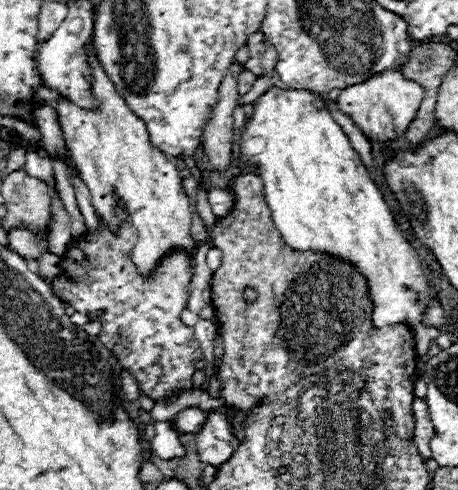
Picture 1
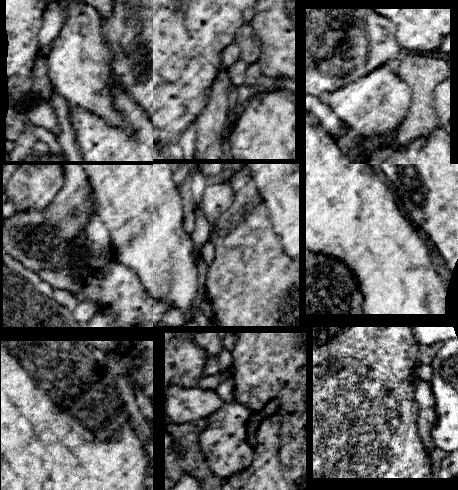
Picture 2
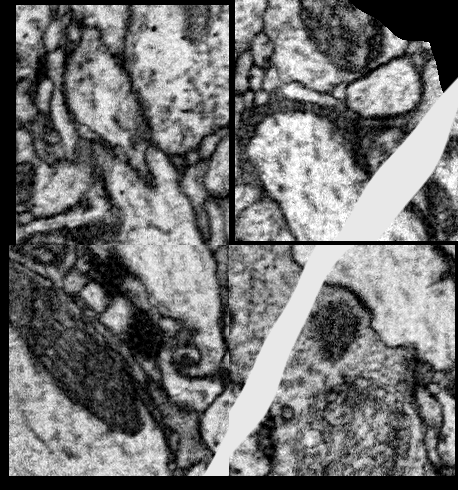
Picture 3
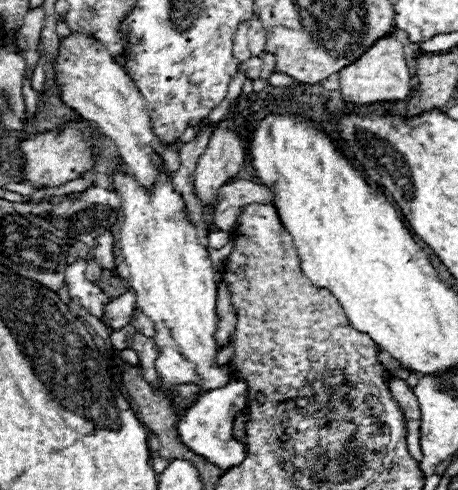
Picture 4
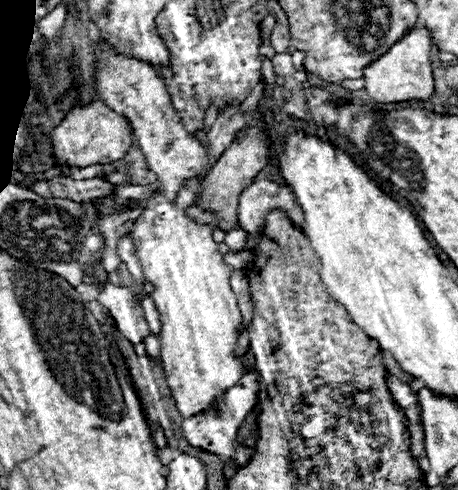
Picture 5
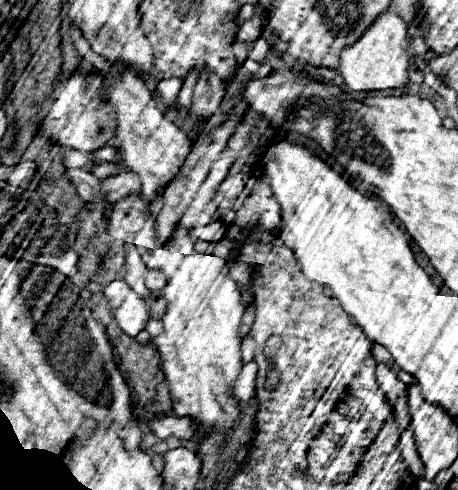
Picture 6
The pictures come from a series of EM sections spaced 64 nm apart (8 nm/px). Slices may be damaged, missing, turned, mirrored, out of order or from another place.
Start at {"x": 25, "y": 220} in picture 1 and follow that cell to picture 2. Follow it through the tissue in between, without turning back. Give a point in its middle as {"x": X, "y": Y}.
{"x": 33, "y": 186}

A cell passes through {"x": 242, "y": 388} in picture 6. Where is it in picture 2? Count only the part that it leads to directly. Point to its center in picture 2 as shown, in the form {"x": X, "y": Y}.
{"x": 224, "y": 443}

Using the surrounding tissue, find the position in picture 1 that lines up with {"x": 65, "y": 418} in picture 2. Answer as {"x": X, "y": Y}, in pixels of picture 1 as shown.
{"x": 65, "y": 404}

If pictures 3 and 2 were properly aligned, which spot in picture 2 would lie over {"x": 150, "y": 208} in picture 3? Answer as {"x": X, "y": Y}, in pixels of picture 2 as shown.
{"x": 144, "y": 198}

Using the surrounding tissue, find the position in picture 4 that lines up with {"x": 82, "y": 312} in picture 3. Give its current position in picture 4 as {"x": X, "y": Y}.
{"x": 74, "y": 314}

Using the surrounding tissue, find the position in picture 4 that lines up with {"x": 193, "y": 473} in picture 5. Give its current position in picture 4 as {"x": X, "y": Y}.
{"x": 188, "y": 476}

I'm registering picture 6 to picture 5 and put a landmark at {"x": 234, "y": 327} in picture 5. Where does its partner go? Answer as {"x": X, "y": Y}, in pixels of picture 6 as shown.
{"x": 230, "y": 322}

